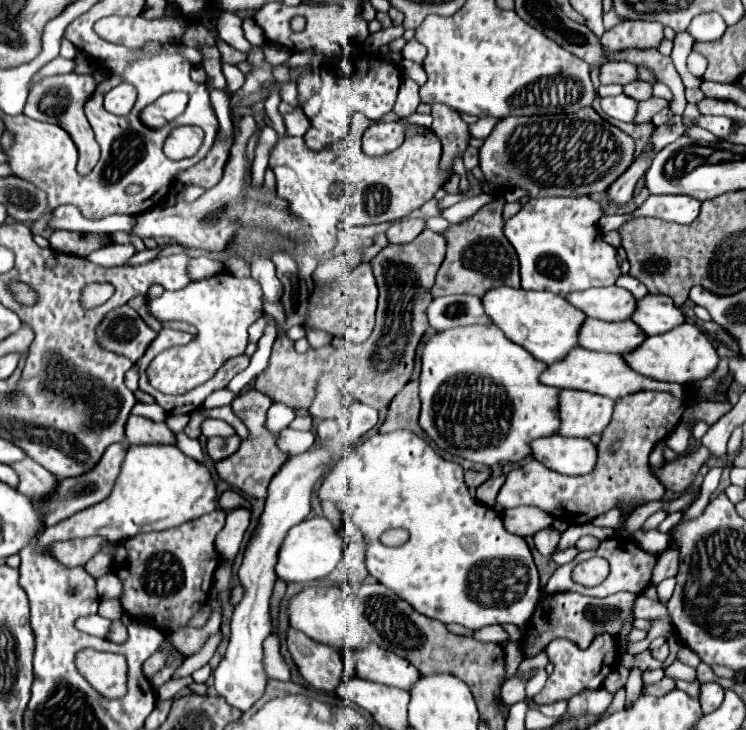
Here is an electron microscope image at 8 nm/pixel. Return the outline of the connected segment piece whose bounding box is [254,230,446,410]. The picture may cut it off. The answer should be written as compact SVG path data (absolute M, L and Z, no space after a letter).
M432 230L420 232L410 244L386 246L372 258L374 276L380 288L376 326L372 336L364 344L352 344L346 338L332 338L328 346L310 348L304 354L294 350L294 342L288 336L278 336L268 366L256 378L254 388L260 388L262 394L292 408L310 408L314 400L314 384L320 372L332 370L338 380L342 378L352 398L376 410L388 408L390 400L408 384L414 370L414 352L428 328L426 308L432 302L430 288L444 254L446 240Z

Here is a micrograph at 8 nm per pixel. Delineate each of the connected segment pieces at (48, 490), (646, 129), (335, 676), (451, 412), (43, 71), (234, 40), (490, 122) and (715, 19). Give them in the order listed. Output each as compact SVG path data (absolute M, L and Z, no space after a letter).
M32 458L16 462L16 464L12 464L12 468L20 476L16 490L22 492L24 496L28 496L32 502L38 502L38 500L50 496L58 482L56 476L52 476L46 468L36 464Z
M606 117L604 118L606 121L614 124L620 130L629 134L636 143L636 148L634 152L634 160L640 156L645 144L649 140L652 134L652 125L650 123L644 123L640 125L633 124L632 122L620 122L618 120L614 120L612 118Z
M300 632L300 674L316 690L334 692L344 680L344 662L340 652L314 642Z
M464 326L436 332L426 340L422 350L420 372L420 428L430 440L452 456L460 456L486 466L502 462L520 462L530 456L530 442L558 432L558 392L556 388L538 382L546 364L536 360L530 352L508 340L500 328L494 326Z
M58 56L58 58L54 58L54 60L50 60L46 66L42 66L42 68L32 76L28 88L32 88L32 84L40 82L40 80L46 78L46 76L68 74L68 72L74 72L74 62L72 62L72 60L66 60L66 58L62 58L62 56Z
M224 12L218 20L218 36L228 42L230 46L234 46L236 50L244 52L244 54L250 54L252 52L252 44L244 38L244 32L242 32L242 18L238 18L236 14L230 14L230 12Z
M480 118L478 122L474 122L474 124L468 126L468 132L470 132L472 138L482 138L484 140L498 122L500 120L496 120L496 118Z
M708 12L708 14L700 14L696 16L690 26L688 32L698 40L698 42L708 42L708 40L718 40L726 30L724 20L716 14L716 12Z

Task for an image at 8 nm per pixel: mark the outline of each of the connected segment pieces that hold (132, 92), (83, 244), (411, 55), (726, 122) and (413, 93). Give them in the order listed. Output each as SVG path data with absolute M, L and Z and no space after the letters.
M128 82L112 88L110 92L106 92L104 96L104 108L116 116L124 116L132 110L136 102L136 88Z
M52 232L48 242L52 250L72 256L88 256L90 252L108 244L108 234L96 232Z
M410 40L410 42L406 42L406 46L402 48L402 56L404 56L406 60L412 60L412 62L416 62L416 64L422 64L422 60L426 58L426 48L424 48L418 40Z
M698 116L694 118L694 126L710 130L714 136L724 136L730 132L730 118L724 116Z
M404 78L404 80L402 80L402 86L400 86L398 100L396 100L396 104L394 104L394 112L396 112L400 118L404 118L404 116L414 114L418 104L420 104L418 84L416 84L412 78Z

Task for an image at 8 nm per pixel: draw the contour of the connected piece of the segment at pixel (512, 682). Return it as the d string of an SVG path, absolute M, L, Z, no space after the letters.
M518 676L510 678L510 680L502 686L502 702L504 702L506 706L512 706L512 704L524 700L524 696L526 696L526 694L524 694L524 682L522 682Z

